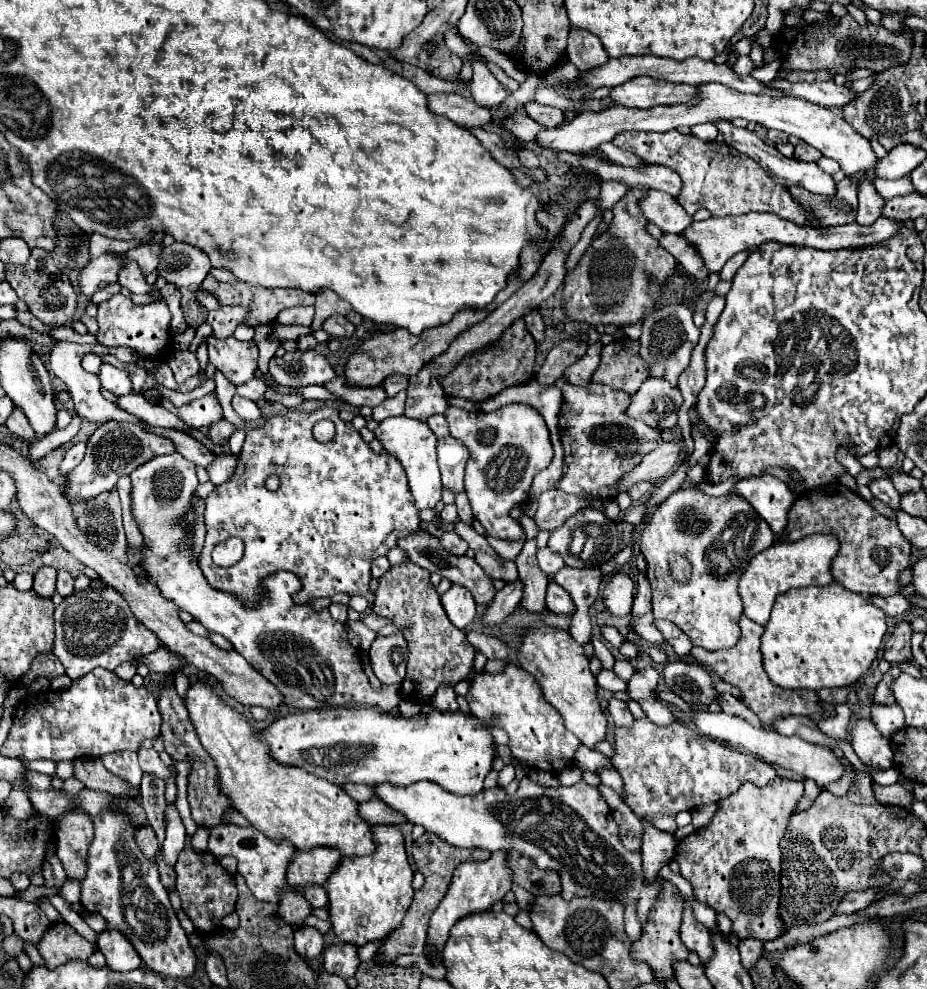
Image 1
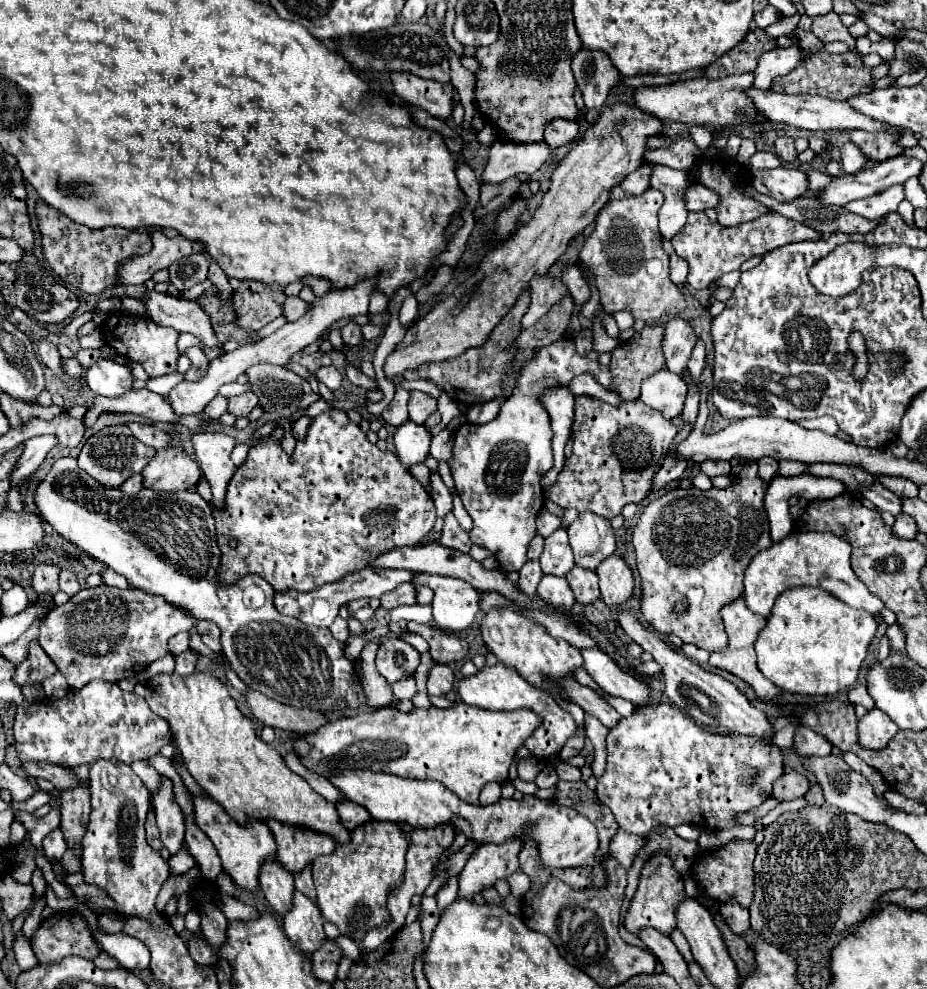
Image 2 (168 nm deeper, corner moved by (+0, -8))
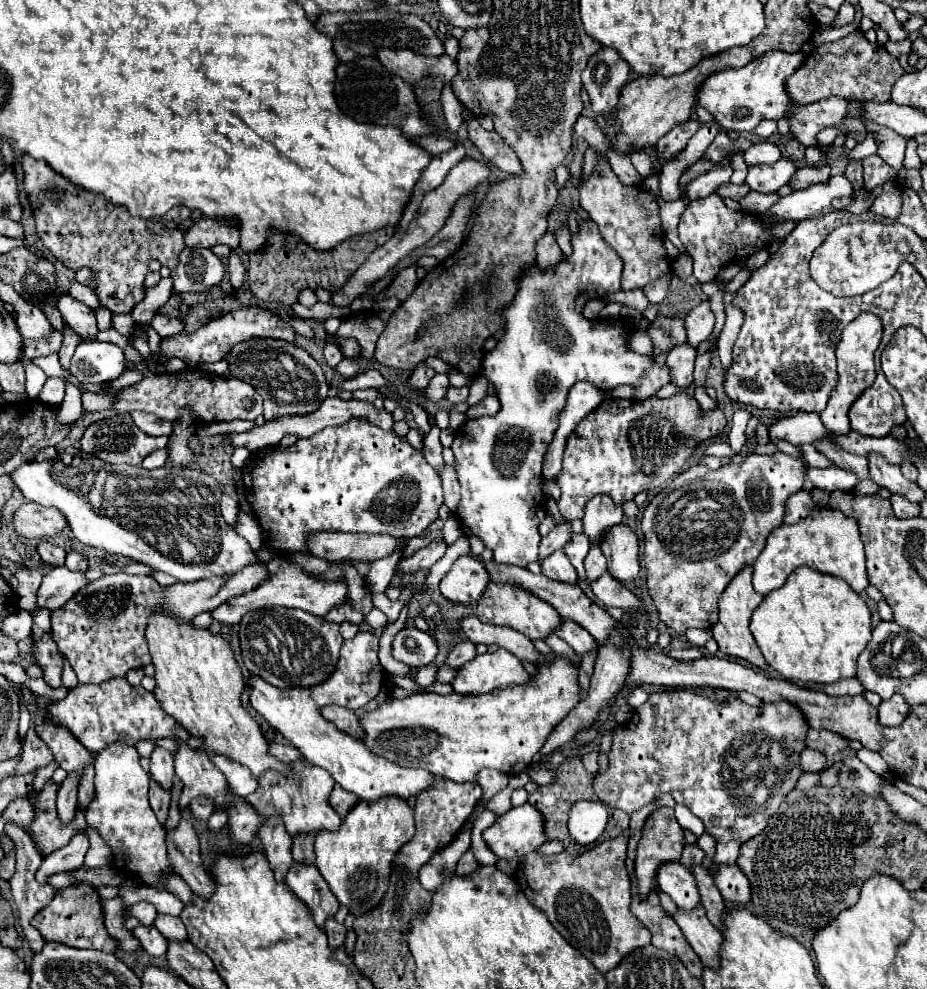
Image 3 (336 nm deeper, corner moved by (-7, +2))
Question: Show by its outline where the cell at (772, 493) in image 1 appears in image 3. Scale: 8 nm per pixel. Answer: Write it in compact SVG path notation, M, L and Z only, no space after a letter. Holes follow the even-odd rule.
M807 467L805 477L811 481L813 487L829 492L837 491L837 489L853 491L853 487L859 481L855 475L851 475L851 471L843 471L839 467L827 467L827 469Z

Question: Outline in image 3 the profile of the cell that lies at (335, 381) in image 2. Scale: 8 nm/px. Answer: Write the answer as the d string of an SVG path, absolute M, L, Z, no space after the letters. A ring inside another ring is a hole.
M345 357L345 359L343 359L339 365L337 365L337 373L339 373L339 375L343 375L345 379L355 377L355 375L359 373L359 365L357 365L357 361L355 361L355 359Z

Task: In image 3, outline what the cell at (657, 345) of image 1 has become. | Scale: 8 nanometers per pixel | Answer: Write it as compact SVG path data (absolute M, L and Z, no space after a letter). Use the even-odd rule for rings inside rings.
M709 303L697 305L687 317L685 317L685 331L687 331L687 343L691 347L697 347L701 341L709 337L715 325L715 315L709 309Z

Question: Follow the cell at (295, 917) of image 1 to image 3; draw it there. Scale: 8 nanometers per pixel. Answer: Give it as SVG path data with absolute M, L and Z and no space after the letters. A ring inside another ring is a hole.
M267 819L259 829L259 839L263 845L263 853L275 873L279 883L285 881L287 871L291 869L291 837L287 835L281 819Z

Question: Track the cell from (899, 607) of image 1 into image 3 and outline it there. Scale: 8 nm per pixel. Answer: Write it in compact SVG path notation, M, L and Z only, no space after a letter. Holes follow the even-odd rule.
M815 507L805 519L793 525L777 527L753 565L753 587L757 593L767 595L769 591L781 587L785 579L801 565L807 565L815 571L839 577L847 581L857 593L863 593L869 587L863 543L859 535L857 521L841 515L839 511L827 511L825 507Z

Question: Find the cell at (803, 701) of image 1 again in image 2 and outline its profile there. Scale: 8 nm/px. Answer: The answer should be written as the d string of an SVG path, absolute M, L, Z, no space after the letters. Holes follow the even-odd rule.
M738 597L738 599L732 601L732 603L728 603L726 609L720 611L720 615L722 615L722 621L724 621L724 627L726 627L728 647L726 647L724 651L712 653L708 663L714 665L714 667L720 667L720 669L724 669L724 671L730 671L730 673L734 673L736 677L744 679L744 681L756 691L756 695L758 695L762 701L774 699L774 697L780 693L780 689L778 689L776 685L772 685L772 681L768 681L768 679L760 673L760 669L758 669L758 665L756 665L756 653L754 653L754 641L756 641L760 629L766 625L766 619L760 617L758 613L748 611L742 597Z

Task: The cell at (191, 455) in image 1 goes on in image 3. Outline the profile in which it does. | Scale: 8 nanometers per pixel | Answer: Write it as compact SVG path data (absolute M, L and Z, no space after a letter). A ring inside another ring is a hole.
M131 413L133 417L133 423L147 435L153 435L153 437L159 437L159 435L169 435L171 431L171 421L163 421L163 419L157 419L155 415L151 413Z

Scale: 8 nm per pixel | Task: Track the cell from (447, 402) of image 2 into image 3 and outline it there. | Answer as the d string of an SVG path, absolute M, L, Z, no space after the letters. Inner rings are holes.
M433 425L433 427L429 429L429 433L425 435L425 439L423 439L423 443L425 443L423 457L427 459L427 463L429 463L437 473L441 473L443 467L445 467L445 461L443 461L443 455L441 455L443 447L441 447L441 443L439 443L439 433L441 433L441 429L439 429L437 425Z

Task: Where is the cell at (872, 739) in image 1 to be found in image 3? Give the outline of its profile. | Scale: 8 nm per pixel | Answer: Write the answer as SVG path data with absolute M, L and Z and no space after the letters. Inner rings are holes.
M893 695L887 701L881 701L879 705L879 723L883 727L897 727L899 723L905 721L905 717L909 715L909 707L907 703L903 703L901 695Z

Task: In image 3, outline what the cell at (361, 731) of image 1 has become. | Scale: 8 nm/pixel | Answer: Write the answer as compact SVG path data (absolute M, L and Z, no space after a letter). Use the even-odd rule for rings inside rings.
M547 657L547 667L539 667L539 673L531 677L527 687L507 687L487 695L413 693L405 699L387 699L375 711L365 711L359 715L359 725L363 729L361 741L375 755L399 763L401 767L427 767L427 771L435 771L439 777L457 783L475 783L481 769L495 769L507 775L525 771L553 727L561 723L577 703L577 667L565 657Z

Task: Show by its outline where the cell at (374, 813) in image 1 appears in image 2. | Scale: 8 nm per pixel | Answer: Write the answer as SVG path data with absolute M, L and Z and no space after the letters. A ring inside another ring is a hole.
M348 799L338 801L336 803L336 811L340 813L340 823L344 827L348 827L348 831L354 831L358 825L362 825L362 823L372 819L370 813L362 805L356 805L356 803L348 801Z

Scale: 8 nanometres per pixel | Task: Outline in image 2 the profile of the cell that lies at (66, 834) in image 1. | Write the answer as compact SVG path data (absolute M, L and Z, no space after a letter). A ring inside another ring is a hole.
M76 785L76 789L58 791L58 805L60 805L60 817L62 817L60 829L66 837L66 843L80 857L80 853L82 853L80 841L86 833L88 815L90 815L90 789L88 789L88 785Z

